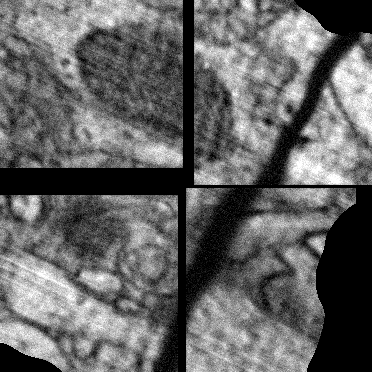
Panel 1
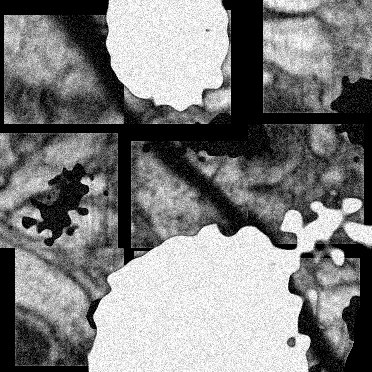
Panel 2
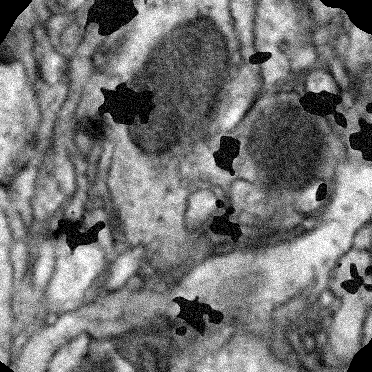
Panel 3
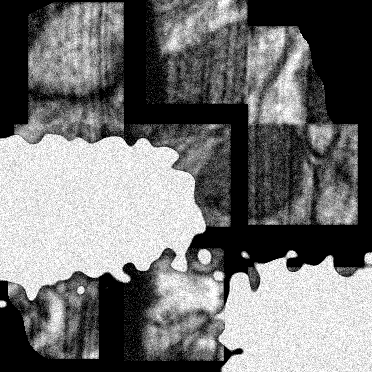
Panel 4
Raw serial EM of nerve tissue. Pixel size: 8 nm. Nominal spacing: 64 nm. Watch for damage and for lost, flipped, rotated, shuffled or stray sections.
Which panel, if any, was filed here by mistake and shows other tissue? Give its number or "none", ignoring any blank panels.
none

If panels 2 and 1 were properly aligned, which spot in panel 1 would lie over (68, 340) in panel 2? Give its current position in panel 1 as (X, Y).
(361, 56)

